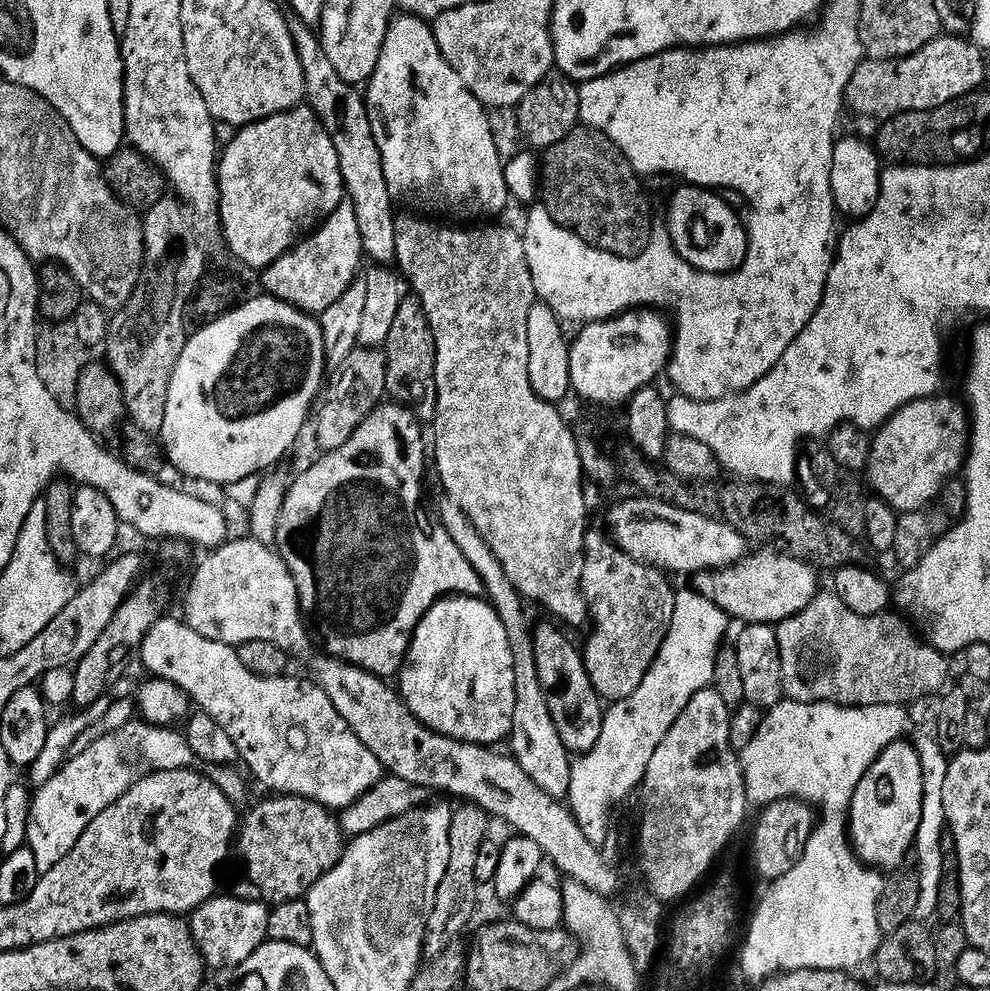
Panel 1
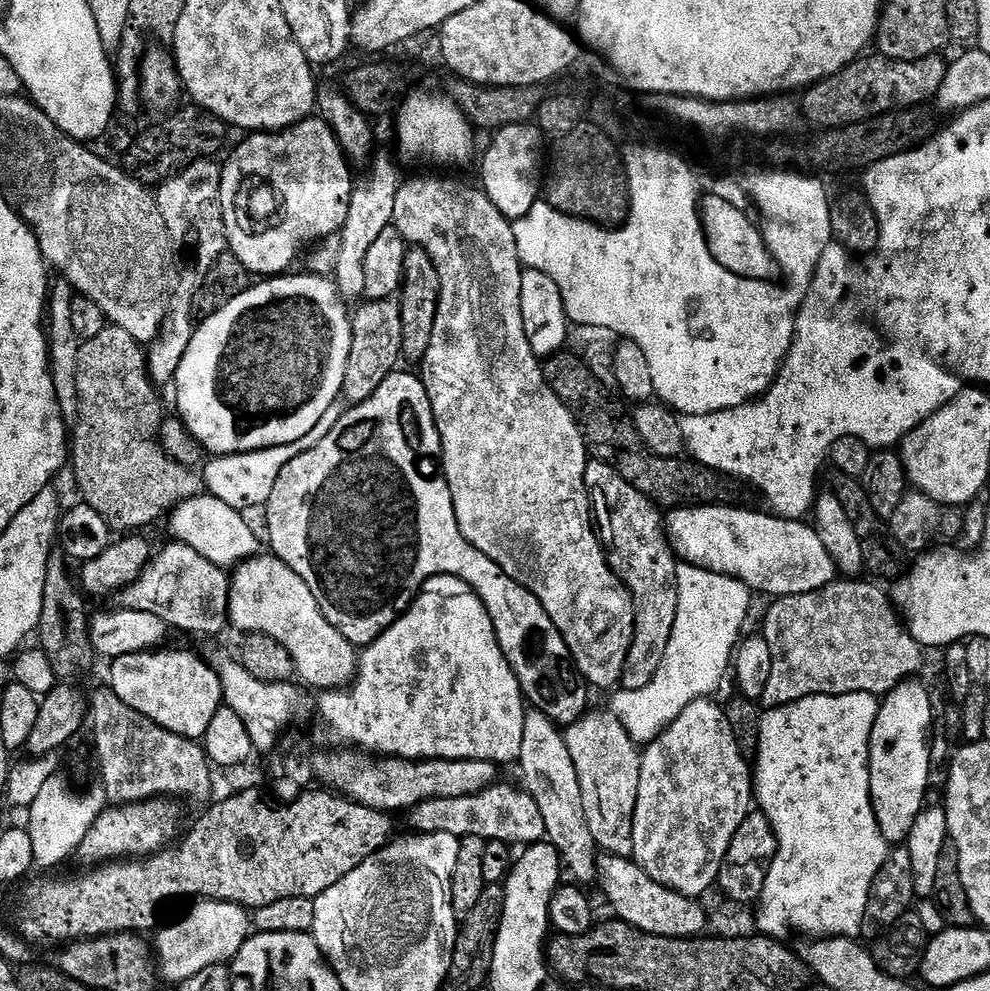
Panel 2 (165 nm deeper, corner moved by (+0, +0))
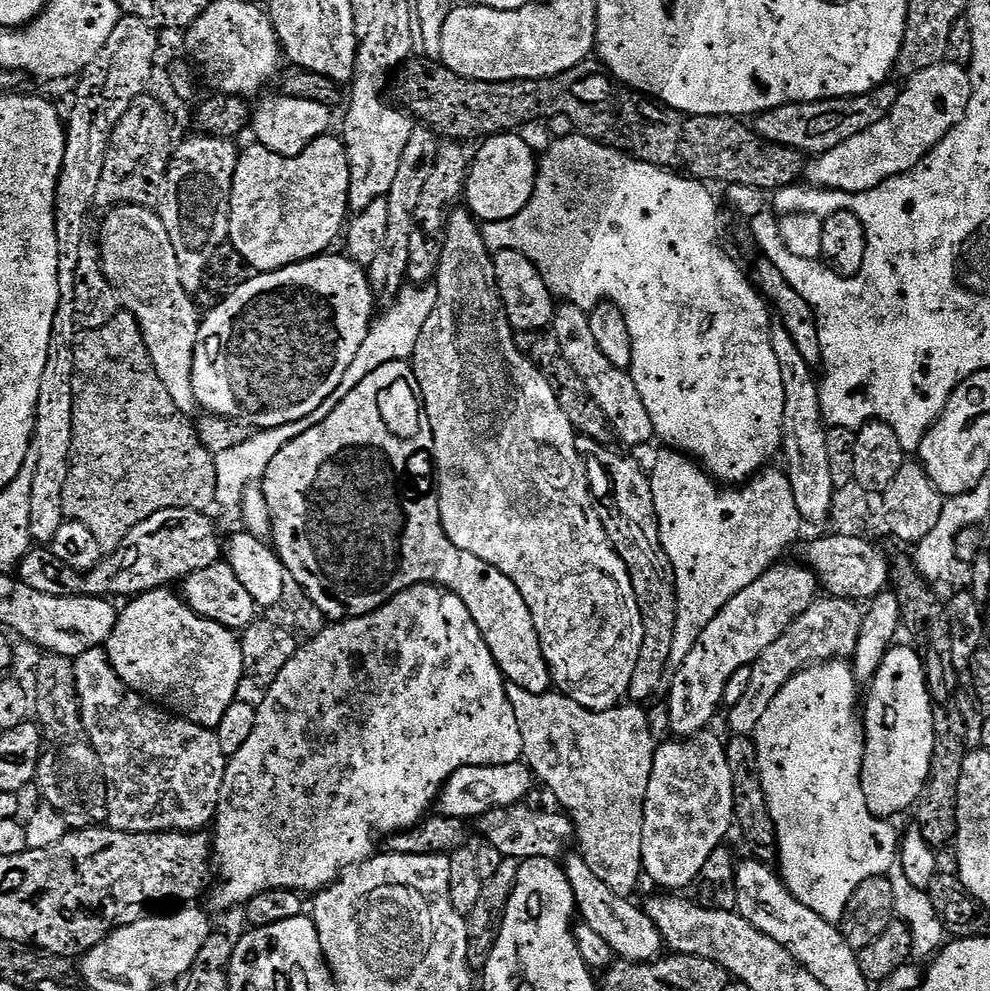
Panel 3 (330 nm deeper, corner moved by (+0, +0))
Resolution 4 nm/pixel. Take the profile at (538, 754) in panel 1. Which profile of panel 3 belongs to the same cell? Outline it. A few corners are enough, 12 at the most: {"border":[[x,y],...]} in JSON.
{"border":[[583,856],[562,867],[579,919],[619,959],[665,951],[643,907],[614,894]]}

